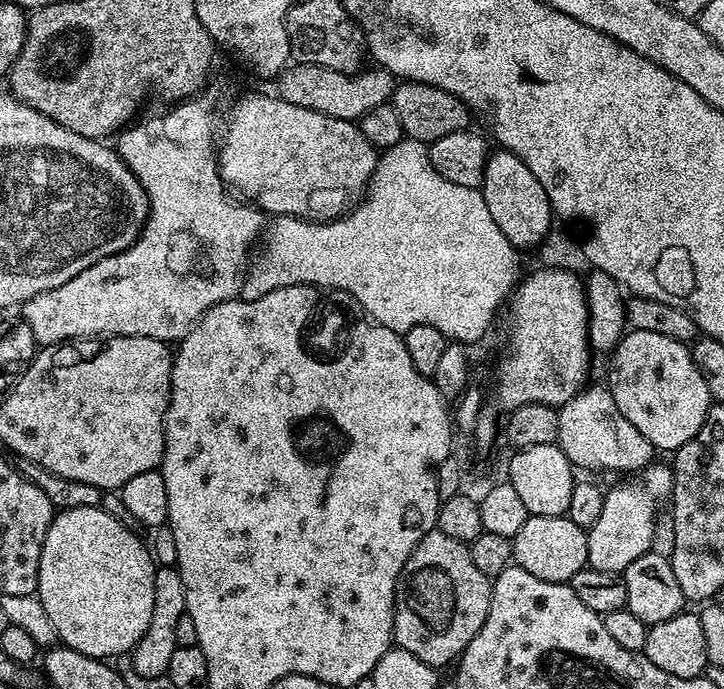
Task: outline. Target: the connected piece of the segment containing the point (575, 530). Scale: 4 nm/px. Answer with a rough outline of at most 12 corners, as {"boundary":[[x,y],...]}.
{"boundary":[[565,514],[529,516],[515,567],[567,584],[588,567],[588,534]]}

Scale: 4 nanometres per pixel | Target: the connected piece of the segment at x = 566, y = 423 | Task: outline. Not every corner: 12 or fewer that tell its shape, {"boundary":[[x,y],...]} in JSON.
{"boundary":[[603,383],[558,409],[556,443],[577,469],[635,474],[652,444]]}

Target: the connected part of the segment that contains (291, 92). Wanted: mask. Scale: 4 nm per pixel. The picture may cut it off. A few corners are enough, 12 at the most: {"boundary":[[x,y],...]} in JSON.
{"boundary":[[293,63],[275,77],[281,100],[359,122],[392,99],[379,66],[342,74]]}

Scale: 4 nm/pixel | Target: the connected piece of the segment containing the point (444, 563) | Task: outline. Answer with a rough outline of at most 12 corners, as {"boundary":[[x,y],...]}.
{"boundary":[[425,532],[396,581],[392,638],[431,668],[482,630],[492,580]]}

